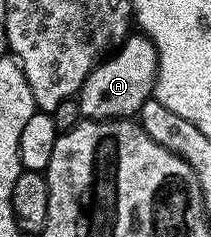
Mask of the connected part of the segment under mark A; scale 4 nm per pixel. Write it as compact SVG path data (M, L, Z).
M142 32L127 35L118 47L119 52L99 63L85 80L83 89L77 95L79 110L84 119L92 122L131 120L139 109L152 97L157 72L155 46Z

